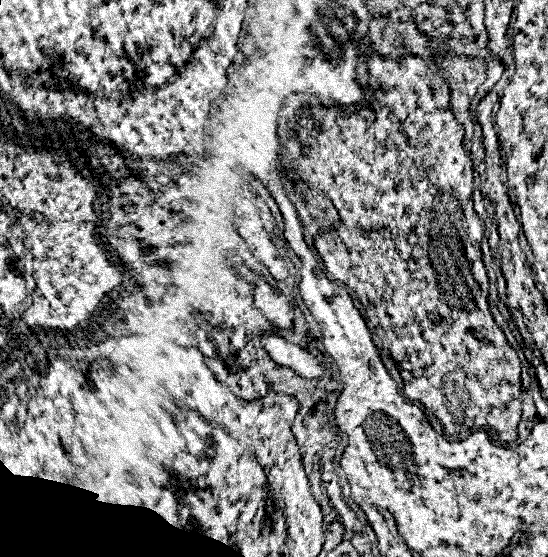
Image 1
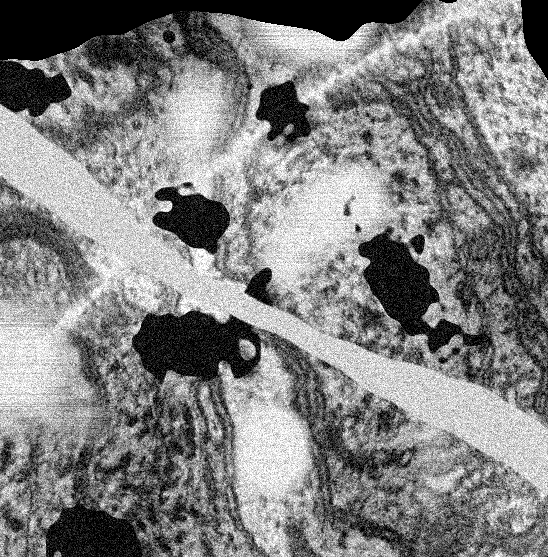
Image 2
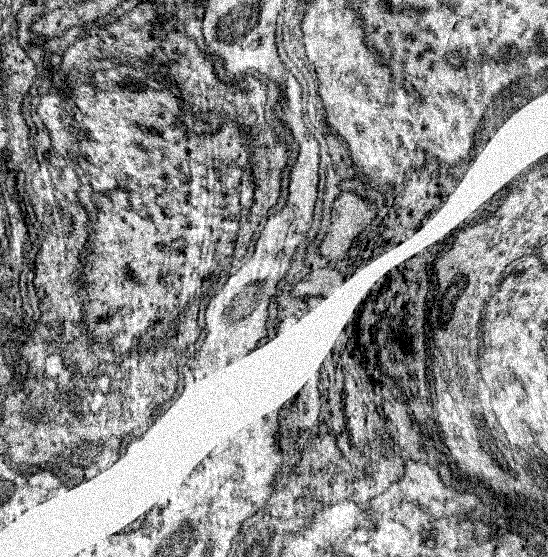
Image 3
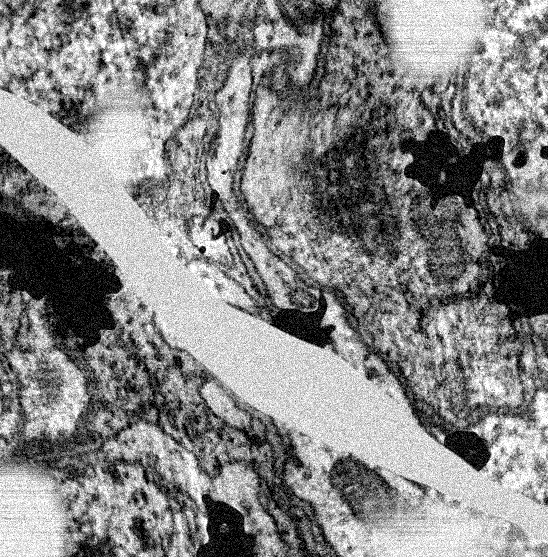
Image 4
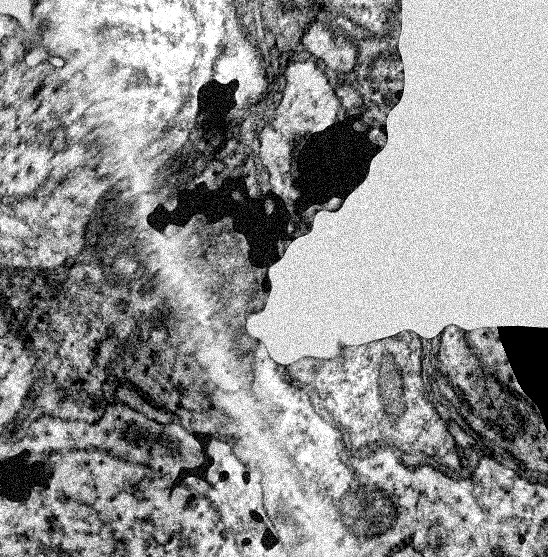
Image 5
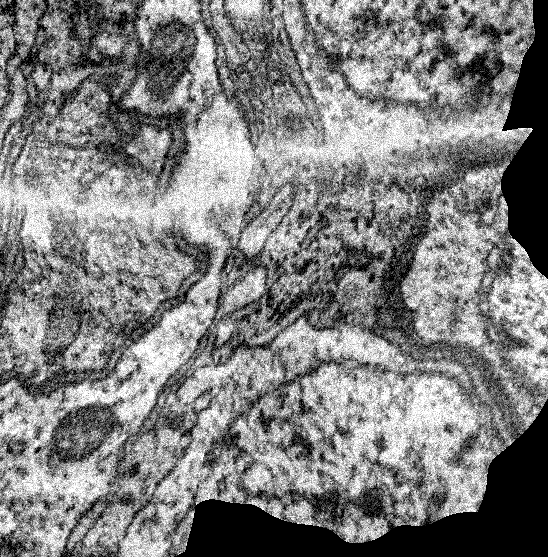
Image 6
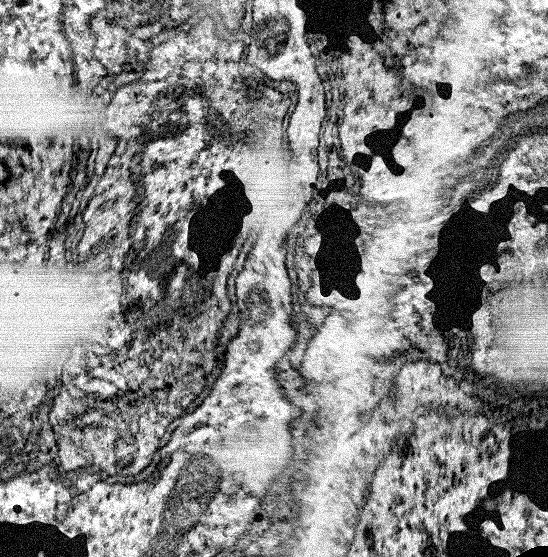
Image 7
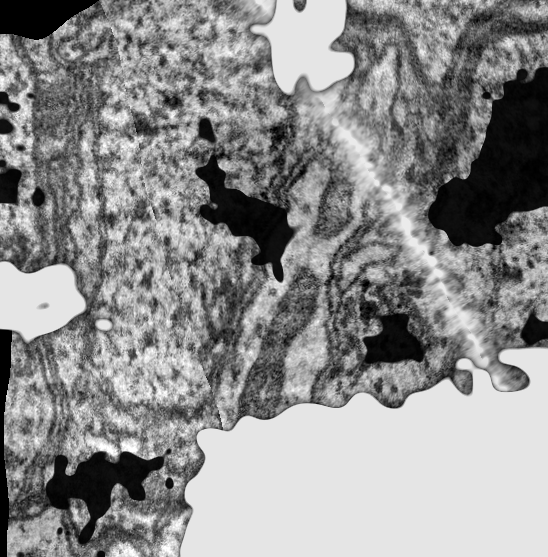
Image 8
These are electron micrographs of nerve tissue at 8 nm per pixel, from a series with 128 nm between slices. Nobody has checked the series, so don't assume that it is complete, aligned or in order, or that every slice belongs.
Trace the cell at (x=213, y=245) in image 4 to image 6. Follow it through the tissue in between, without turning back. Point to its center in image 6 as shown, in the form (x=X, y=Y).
(x=256, y=233)

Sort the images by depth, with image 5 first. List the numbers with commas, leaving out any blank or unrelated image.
5, 6, 1, 4, 7, 3, 2, 8

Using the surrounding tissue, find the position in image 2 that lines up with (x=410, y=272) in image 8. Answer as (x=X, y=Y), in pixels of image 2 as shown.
(x=147, y=407)

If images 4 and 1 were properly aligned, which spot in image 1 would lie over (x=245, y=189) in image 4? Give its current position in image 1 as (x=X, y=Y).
(x=286, y=168)

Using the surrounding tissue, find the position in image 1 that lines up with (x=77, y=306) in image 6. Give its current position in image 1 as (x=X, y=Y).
(x=437, y=348)

